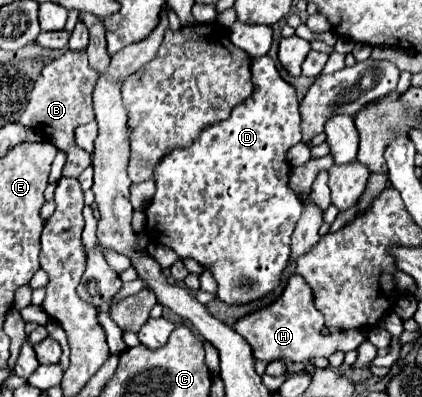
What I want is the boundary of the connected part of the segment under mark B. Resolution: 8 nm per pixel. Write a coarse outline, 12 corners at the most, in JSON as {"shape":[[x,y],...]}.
{"shape":[[66,50],[34,82],[20,124],[66,154],[62,176],[92,164],[76,126],[94,120],[98,72]]}

